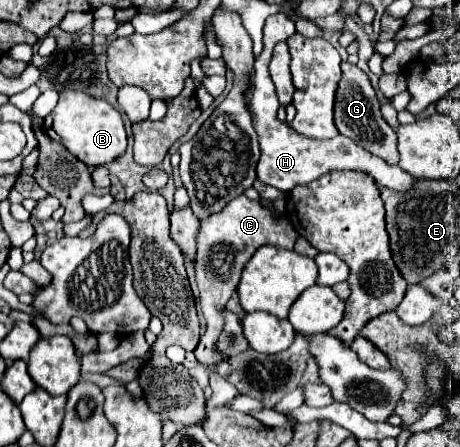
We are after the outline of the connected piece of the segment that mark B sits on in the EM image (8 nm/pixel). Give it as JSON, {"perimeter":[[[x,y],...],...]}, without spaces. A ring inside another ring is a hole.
{"perimeter":[[[61,91],[55,109],[43,119],[43,129],[55,137],[87,167],[99,167],[115,161],[127,147],[127,135],[121,113],[105,99],[93,99],[79,91]]]}

